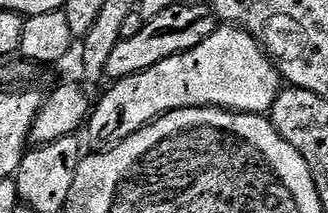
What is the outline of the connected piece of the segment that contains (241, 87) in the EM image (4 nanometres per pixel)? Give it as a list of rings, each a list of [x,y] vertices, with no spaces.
[[[222,24],[199,47],[171,55],[161,65],[147,67],[147,71],[114,81],[108,87],[98,101],[96,98],[87,122],[89,141],[101,151],[158,121],[164,113],[180,109],[209,107],[234,113],[268,114],[281,93],[283,78],[268,53],[246,29]]]

